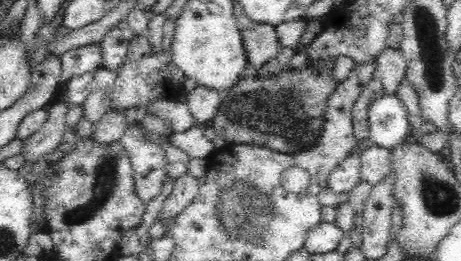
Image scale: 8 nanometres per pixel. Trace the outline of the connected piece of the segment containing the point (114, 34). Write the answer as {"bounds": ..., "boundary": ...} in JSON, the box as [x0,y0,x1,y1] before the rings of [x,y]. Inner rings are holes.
{"bounds":[101,29,131,71],"boundary":[[[114,29],[101,40],[103,49],[103,68],[117,71],[128,59],[131,50],[131,33],[124,29]]]}

